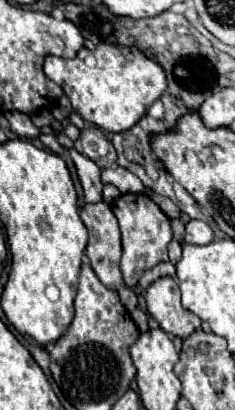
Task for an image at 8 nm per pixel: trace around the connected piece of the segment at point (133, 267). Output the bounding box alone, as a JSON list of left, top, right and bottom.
[113,193,173,289]

